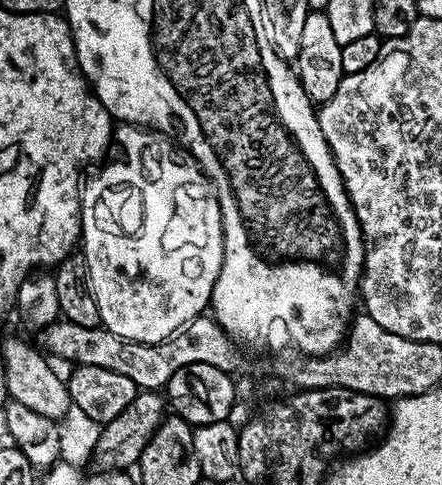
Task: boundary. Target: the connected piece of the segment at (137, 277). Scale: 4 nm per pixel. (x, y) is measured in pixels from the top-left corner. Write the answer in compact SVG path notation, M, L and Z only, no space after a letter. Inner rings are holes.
M132 127L125 133L128 134L125 135L120 150L101 169L94 170L95 168L93 168L86 177L87 185L89 181L88 190L86 190L86 185L80 206L80 226L84 232L82 238L84 283L88 287L88 292L92 294L94 303L98 303L98 315L102 315L102 326L109 333L118 335L122 339L157 341L174 335L174 331L178 331L184 325L189 325L191 321L201 320L206 309L206 294L210 275L216 262L216 252L219 249L219 231L216 229L216 215L212 210L210 191L187 156L179 148L176 150L171 145L171 143L173 144L171 140L158 137L155 133L148 133L145 129Z

